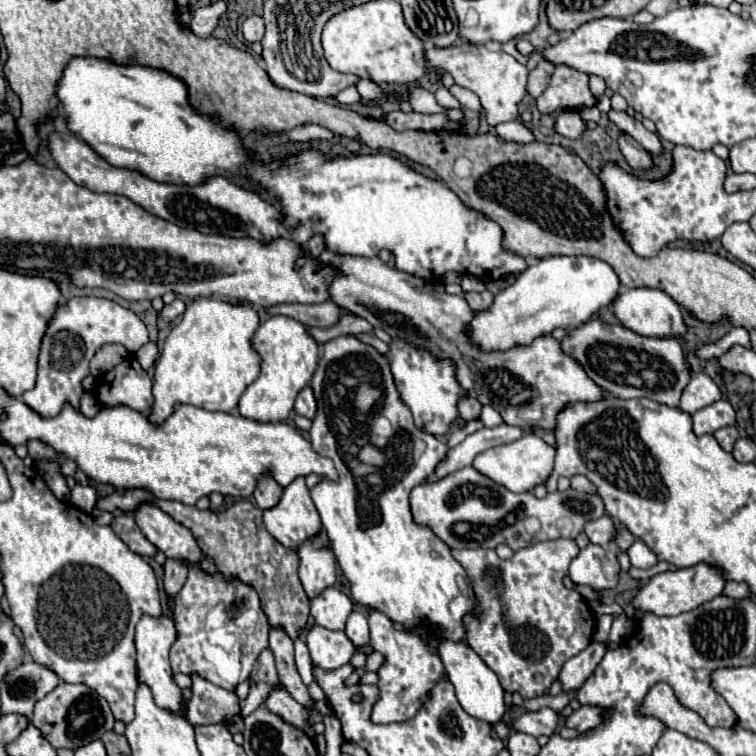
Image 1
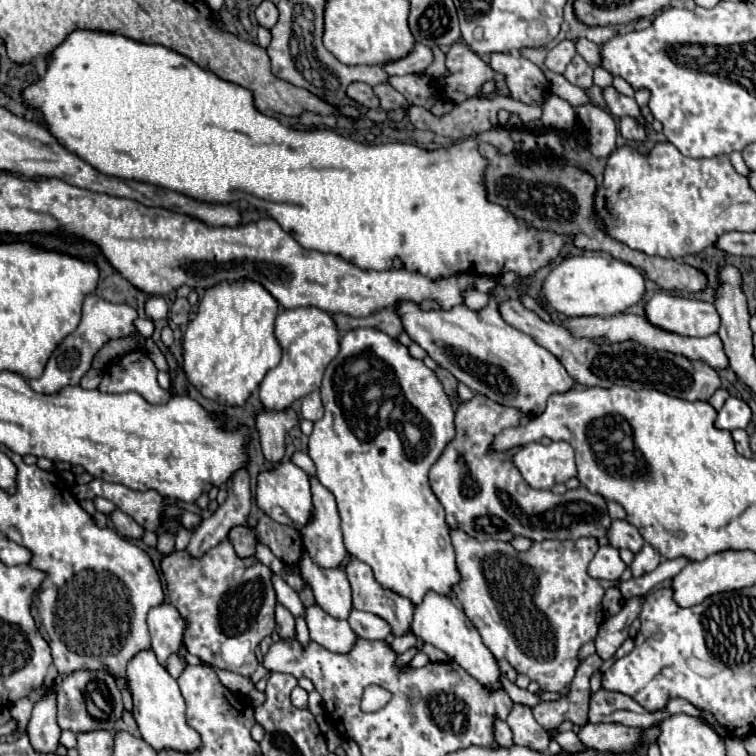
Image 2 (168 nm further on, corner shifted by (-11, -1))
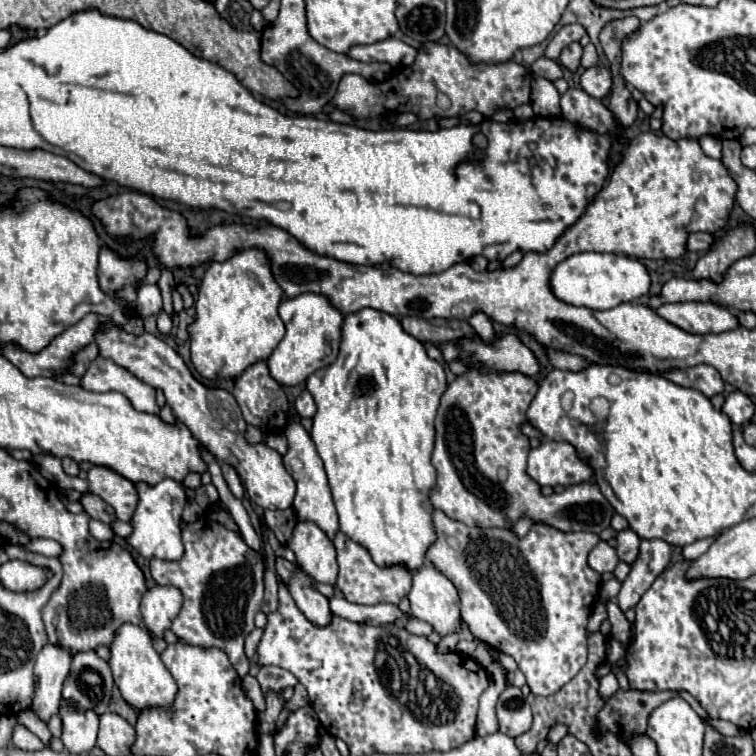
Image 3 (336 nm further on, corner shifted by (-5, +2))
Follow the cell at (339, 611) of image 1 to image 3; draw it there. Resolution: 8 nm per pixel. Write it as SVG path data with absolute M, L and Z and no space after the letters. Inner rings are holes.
M298 522L288 548L296 554L300 570L306 572L314 582L336 586L336 550L316 524Z

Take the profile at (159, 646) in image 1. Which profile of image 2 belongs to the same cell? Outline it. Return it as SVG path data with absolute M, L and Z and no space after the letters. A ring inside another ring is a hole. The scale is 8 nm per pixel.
M160 603L148 613L148 627L152 635L152 649L162 665L170 653L176 653L182 643L184 619L170 603Z

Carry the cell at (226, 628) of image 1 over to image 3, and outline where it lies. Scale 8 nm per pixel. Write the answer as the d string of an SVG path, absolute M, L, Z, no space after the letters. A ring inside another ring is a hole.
M206 514L182 530L184 556L176 562L150 560L150 572L156 584L182 590L184 606L172 622L172 632L190 646L220 648L228 654L240 678L248 674L244 638L256 628L254 616L260 612L264 596L264 562L244 544L238 532L226 530Z

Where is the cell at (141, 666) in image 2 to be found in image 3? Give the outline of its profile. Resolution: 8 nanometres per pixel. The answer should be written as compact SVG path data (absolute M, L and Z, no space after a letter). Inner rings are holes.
M124 624L116 636L116 640L110 646L110 668L114 674L114 682L120 688L122 698L140 714L150 708L162 708L170 710L176 698L176 684L170 676L168 668L162 664L160 654L152 646L152 638L142 626Z

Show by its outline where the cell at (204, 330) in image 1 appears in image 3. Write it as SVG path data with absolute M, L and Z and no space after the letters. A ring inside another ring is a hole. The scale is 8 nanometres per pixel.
M238 252L226 262L212 262L196 298L196 320L188 326L190 360L206 380L236 380L252 364L266 360L284 338L278 318L282 290L274 284L262 252Z

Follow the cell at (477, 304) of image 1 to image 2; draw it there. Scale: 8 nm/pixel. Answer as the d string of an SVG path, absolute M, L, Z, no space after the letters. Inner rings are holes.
M504 301L500 305L500 315L506 323L512 327L524 331L536 343L540 343L544 349L548 349L556 359L566 367L568 375L578 385L586 387L612 387L616 385L628 385L632 389L658 389L662 393L686 399L686 401L708 401L716 389L720 389L720 375L700 363L700 361L690 361L682 355L666 353L666 351L654 351L648 347L642 347L634 341L624 341L624 343L614 343L614 345L598 345L590 339L576 339L572 337L566 329L562 329L558 323L548 323L540 319L534 311L528 311L520 301Z

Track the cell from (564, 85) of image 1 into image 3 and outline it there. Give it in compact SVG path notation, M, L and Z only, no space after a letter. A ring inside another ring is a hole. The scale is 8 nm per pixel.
M578 42L570 44L562 54L560 54L560 66L570 70L570 72L576 72L580 68L580 58L582 58L582 46Z

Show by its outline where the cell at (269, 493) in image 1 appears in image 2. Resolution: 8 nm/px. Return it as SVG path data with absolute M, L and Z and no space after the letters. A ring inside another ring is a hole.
M262 409L256 415L256 429L260 435L260 445L264 457L276 465L284 457L284 439L286 433L298 423L298 413L294 409L284 409L284 411L270 411Z

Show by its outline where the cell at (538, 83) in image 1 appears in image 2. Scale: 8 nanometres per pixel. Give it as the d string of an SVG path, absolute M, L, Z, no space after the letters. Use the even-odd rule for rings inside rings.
M570 39L560 41L556 47L552 47L546 55L546 67L554 73L564 73L566 65L572 61L572 57L576 55L576 45Z

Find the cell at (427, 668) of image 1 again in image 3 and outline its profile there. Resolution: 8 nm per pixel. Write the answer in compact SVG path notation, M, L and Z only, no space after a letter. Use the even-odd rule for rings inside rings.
M342 532L336 534L334 548L338 552L338 566L340 566L336 588L342 592L342 596L348 602L354 602L354 604L378 604L378 602L400 604L400 600L408 596L408 592L412 588L412 574L406 568L402 568L402 566L392 566L392 568L376 566L372 562L370 554L362 546L358 546L350 538L346 538Z

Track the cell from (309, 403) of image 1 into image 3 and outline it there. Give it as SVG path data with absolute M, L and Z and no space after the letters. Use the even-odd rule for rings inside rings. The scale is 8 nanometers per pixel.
M304 390L298 398L296 398L296 402L294 402L294 406L296 406L296 412L298 412L298 416L306 416L306 418L312 418L314 416L314 412L316 412L316 404L314 404L314 398L310 396L310 392L308 390Z

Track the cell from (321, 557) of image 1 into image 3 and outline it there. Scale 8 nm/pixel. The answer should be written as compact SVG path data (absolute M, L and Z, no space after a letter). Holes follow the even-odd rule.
M298 418L292 420L292 424L286 428L286 438L288 438L288 452L284 454L284 464L288 468L288 472L292 474L294 482L296 482L296 498L294 498L294 512L298 516L300 522L314 522L330 540L334 540L336 532L338 532L338 514L334 508L334 500L330 494L330 486L328 486L328 478L322 466L322 460L316 452L316 446L310 438L310 434L300 426ZM294 460L298 460L300 468L294 468Z

